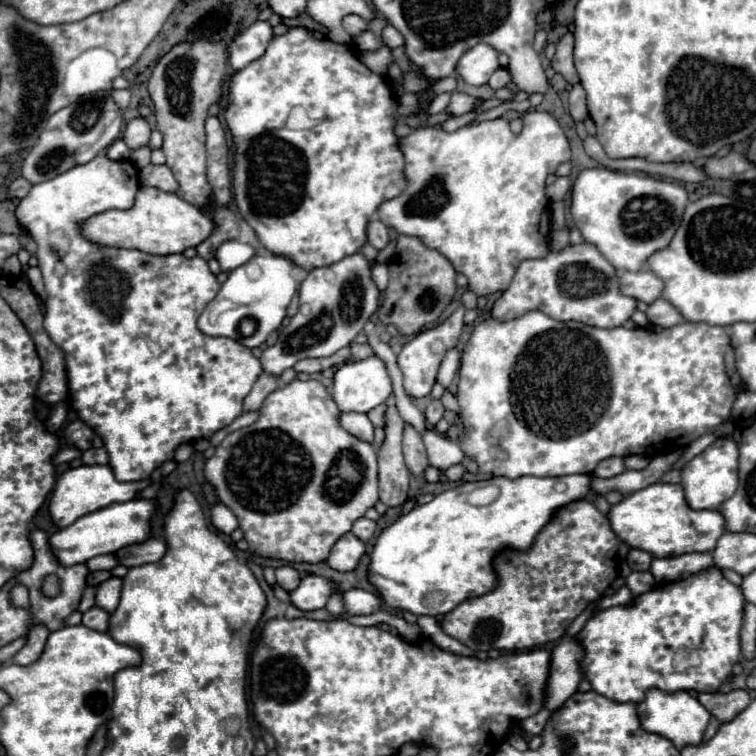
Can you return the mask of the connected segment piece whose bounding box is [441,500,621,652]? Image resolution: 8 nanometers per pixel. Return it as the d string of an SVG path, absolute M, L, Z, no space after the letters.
M587 500L573 502L561 508L555 518L539 532L535 544L527 552L503 550L497 554L493 566L499 576L499 586L489 594L469 598L455 610L443 616L441 628L445 634L457 638L471 650L529 650L553 640L559 640L571 622L595 600L599 600L611 582L617 578L617 548L619 538L609 520Z

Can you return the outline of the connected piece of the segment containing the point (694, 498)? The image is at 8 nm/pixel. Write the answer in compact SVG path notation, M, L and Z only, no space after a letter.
M717 438L709 448L697 454L681 468L681 486L685 490L685 498L693 510L715 510L719 508L731 494L735 494L739 484L739 448L731 438Z

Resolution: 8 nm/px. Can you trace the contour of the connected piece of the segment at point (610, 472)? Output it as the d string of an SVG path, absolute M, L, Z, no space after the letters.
M605 458L603 462L597 464L597 468L595 468L593 474L595 474L597 478L613 478L613 476L621 474L623 470L625 470L623 458Z

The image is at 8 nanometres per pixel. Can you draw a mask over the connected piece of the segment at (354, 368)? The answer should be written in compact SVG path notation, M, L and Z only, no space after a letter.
M381 358L345 362L335 372L335 394L341 412L369 412L391 396L391 378Z

